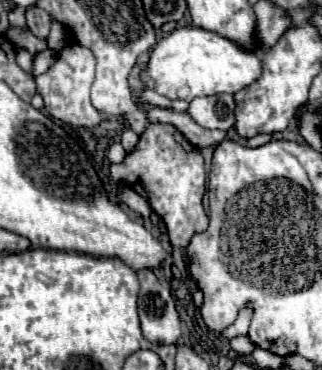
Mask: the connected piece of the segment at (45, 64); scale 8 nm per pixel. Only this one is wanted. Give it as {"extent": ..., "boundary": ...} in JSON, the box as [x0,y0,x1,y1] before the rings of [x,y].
{"extent":[32,50,54,76],"boundary":[[[44,50],[42,54],[36,54],[34,56],[34,70],[32,70],[32,74],[34,76],[44,74],[52,66],[52,62],[54,62],[54,52],[52,50]]]}

